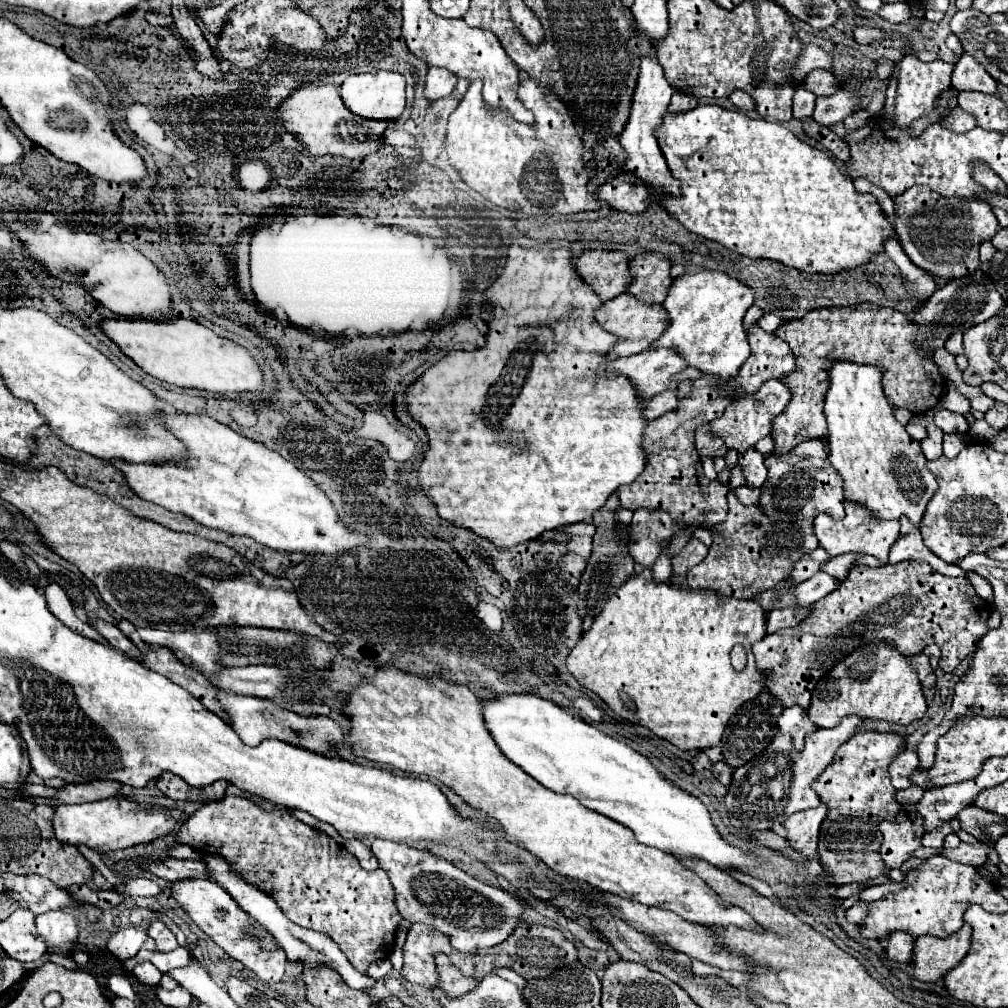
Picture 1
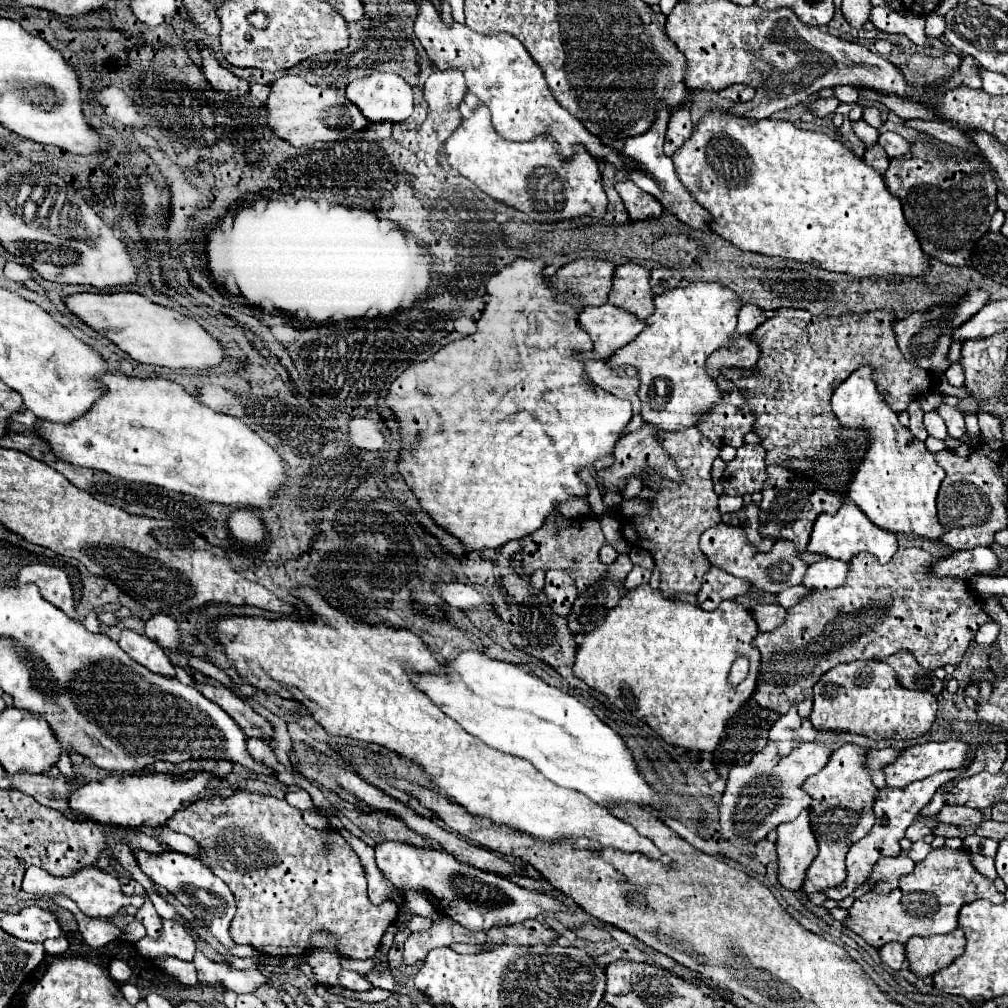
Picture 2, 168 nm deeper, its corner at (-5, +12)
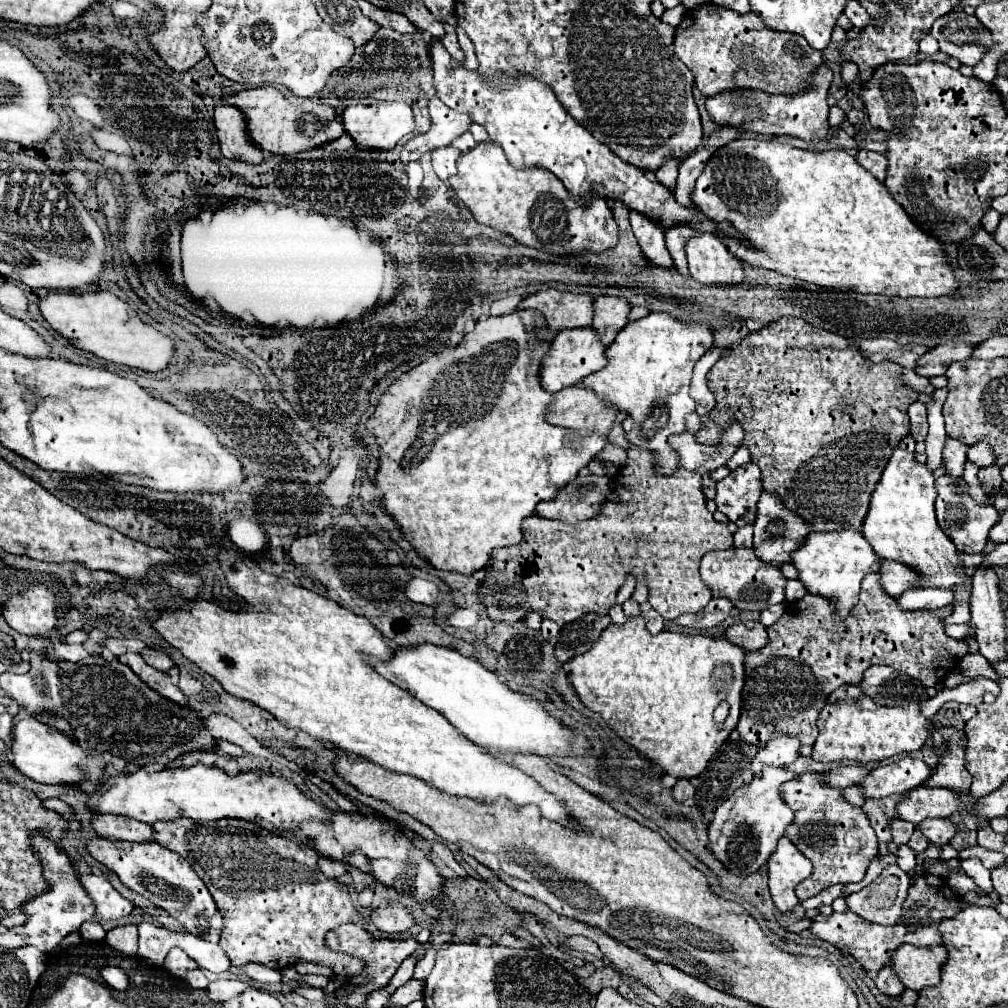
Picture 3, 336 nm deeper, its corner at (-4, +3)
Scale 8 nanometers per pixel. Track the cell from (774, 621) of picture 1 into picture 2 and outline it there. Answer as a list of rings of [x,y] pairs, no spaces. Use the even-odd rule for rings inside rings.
[[[755,605],[751,611],[753,619],[757,621],[759,631],[773,631],[775,627],[781,625],[783,617],[785,617],[785,609],[779,605]]]

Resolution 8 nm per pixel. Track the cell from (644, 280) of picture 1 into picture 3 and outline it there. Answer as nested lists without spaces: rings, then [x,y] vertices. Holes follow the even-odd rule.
[[[596,296],[594,300],[594,322],[592,328],[600,332],[604,344],[614,342],[616,334],[628,324],[628,314],[632,306],[620,296]]]

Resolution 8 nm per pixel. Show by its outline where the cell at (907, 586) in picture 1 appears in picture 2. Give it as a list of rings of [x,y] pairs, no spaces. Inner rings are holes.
[[[901,547],[885,565],[863,553],[851,559],[847,579],[841,587],[823,591],[813,589],[795,607],[787,609],[785,621],[777,629],[759,633],[753,641],[753,647],[761,653],[759,677],[753,693],[757,705],[779,715],[791,705],[797,705],[799,715],[809,717],[813,707],[813,685],[823,677],[823,673],[839,663],[859,659],[881,661],[897,651],[909,651],[921,667],[931,671],[945,665],[959,665],[977,629],[987,623],[989,617],[983,613],[981,599],[975,599],[969,583],[963,585],[963,581],[953,581],[953,577],[935,579],[927,575],[927,567],[933,565],[933,561],[937,561],[937,557],[919,547]]]

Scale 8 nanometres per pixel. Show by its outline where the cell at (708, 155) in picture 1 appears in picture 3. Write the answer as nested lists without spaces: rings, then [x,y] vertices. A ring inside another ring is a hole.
[[[760,136],[760,138],[744,138],[740,142],[740,146],[722,146],[718,148],[710,162],[706,164],[702,176],[696,180],[694,190],[690,194],[692,202],[698,206],[698,210],[712,222],[730,222],[736,230],[740,238],[734,236],[726,236],[726,234],[718,234],[718,238],[722,238],[722,242],[726,244],[726,248],[730,250],[730,254],[734,254],[738,260],[748,262],[752,266],[762,266],[768,270],[774,270],[778,274],[786,274],[792,278],[800,278],[818,286],[828,286],[828,288],[836,288],[836,290],[854,290],[854,292],[864,292],[864,294],[888,294],[888,296],[944,296],[944,294],[952,294],[958,288],[958,282],[954,280],[950,262],[942,250],[942,244],[924,234],[904,212],[904,208],[894,202],[894,198],[890,196],[890,192],[886,190],[886,186],[876,180],[870,172],[866,172],[854,156],[850,156],[844,150],[826,150],[826,152],[810,152],[810,150],[800,150],[794,148],[786,142],[776,140],[774,136]]]

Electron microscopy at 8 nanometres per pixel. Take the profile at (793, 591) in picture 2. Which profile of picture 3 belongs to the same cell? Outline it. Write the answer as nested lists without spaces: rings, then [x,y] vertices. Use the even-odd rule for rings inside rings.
[[[784,602],[782,604],[774,604],[774,606],[768,606],[766,610],[762,610],[762,618],[760,618],[760,622],[764,624],[764,626],[772,626],[782,614],[784,614]]]

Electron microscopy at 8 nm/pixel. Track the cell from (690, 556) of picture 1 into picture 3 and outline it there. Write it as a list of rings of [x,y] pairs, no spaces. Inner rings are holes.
[[[632,446],[628,448],[626,466],[614,478],[614,486],[620,502],[606,502],[598,516],[570,526],[534,514],[522,522],[524,540],[520,544],[498,548],[492,552],[492,558],[488,562],[490,572],[482,580],[482,588],[478,592],[492,620],[512,624],[526,618],[530,610],[536,610],[542,618],[550,618],[556,624],[564,626],[586,612],[608,614],[628,572],[632,572],[636,578],[642,576],[646,580],[646,586],[650,590],[648,600],[666,622],[676,620],[682,614],[698,612],[712,600],[710,588],[698,574],[700,558],[710,550],[732,548],[732,532],[726,524],[716,522],[714,516],[708,512],[702,476],[682,466],[678,466],[678,470],[670,476],[658,474],[654,452]]]

